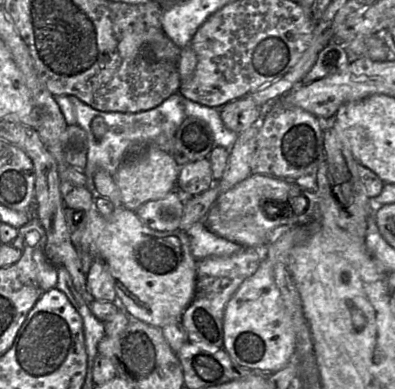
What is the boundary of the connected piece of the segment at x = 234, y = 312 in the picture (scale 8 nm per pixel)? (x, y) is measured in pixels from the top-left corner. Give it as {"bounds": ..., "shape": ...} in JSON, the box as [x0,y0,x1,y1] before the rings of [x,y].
{"bounds":[223,259,295,373],"shape":[[[262,259],[258,270],[247,278],[227,302],[224,311],[223,348],[241,366],[263,373],[274,373],[294,359],[295,334],[292,323],[280,298],[273,270],[267,259]]]}

